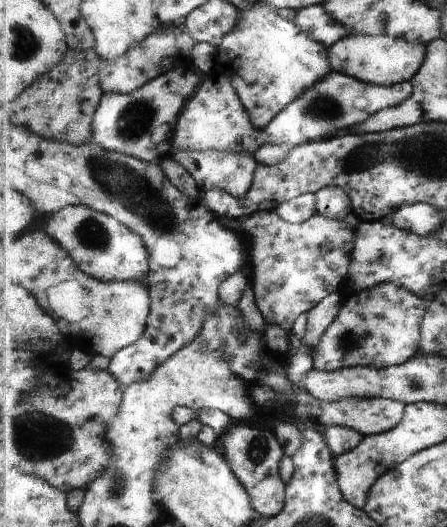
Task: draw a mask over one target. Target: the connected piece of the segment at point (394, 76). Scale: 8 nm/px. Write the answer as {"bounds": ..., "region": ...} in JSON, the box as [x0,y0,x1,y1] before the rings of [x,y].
{"bounds":[331,34,427,87],"region":[[[348,34],[331,48],[331,63],[335,72],[345,73],[383,87],[412,81],[426,63],[427,56],[427,43],[407,41],[389,35]]]}

